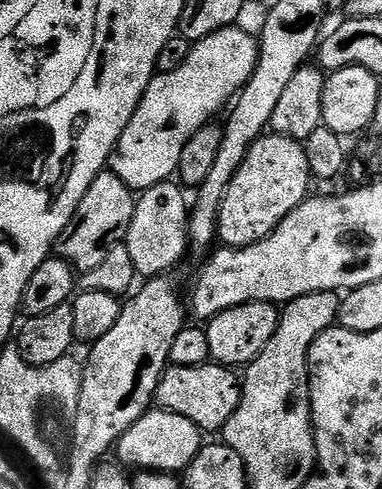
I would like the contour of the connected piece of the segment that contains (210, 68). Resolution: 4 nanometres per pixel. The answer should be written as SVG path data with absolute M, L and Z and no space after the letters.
M239 25L228 26L225 30L214 32L214 36L206 36L206 40L195 43L190 56L186 56L180 67L174 68L174 72L156 74L146 92L140 95L138 108L134 116L130 116L130 124L126 124L126 132L122 132L110 159L112 173L133 192L143 192L154 188L154 184L169 181L176 174L178 156L182 156L186 140L190 140L198 128L209 125L215 119L212 117L220 109L223 111L250 80L258 64L260 44L255 33L247 34L240 29Z

